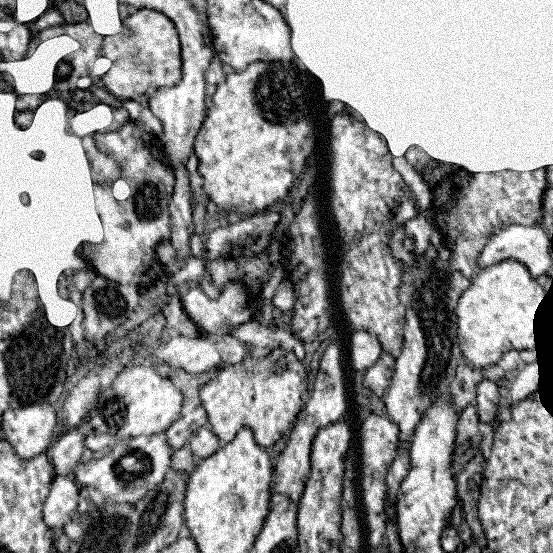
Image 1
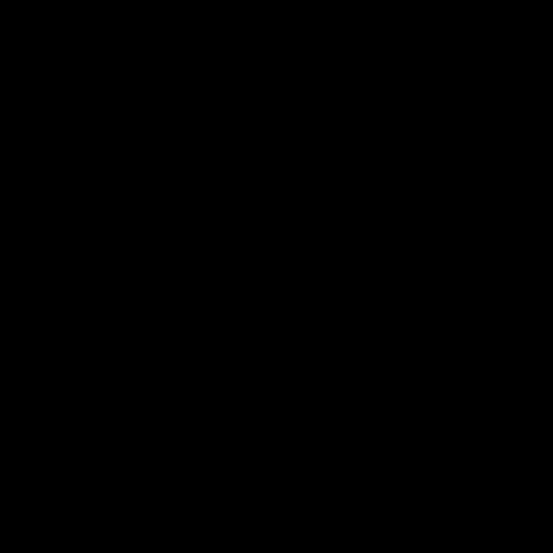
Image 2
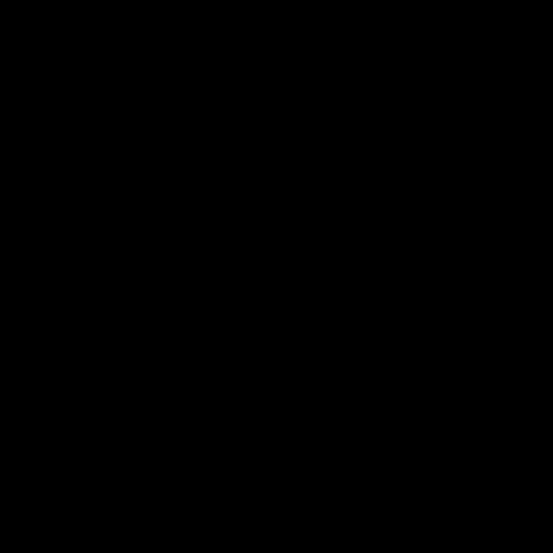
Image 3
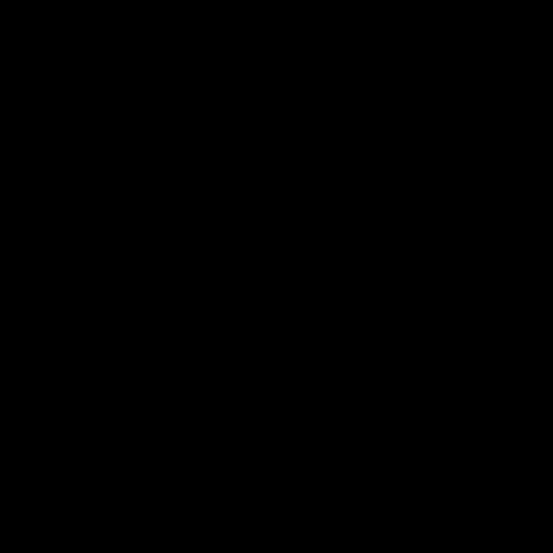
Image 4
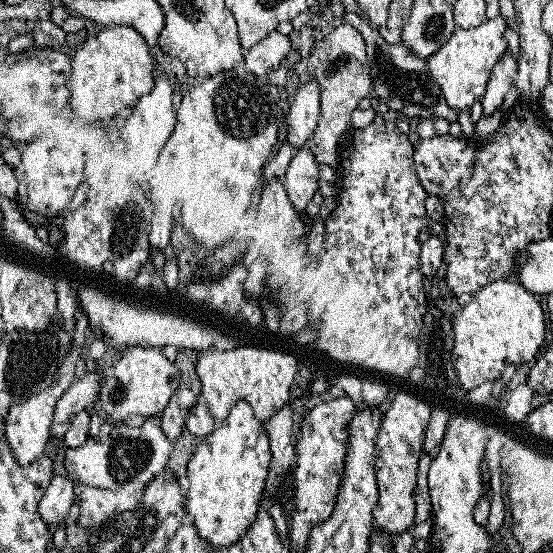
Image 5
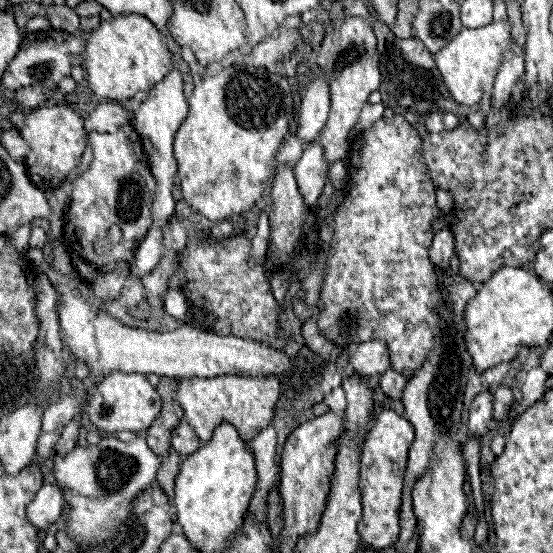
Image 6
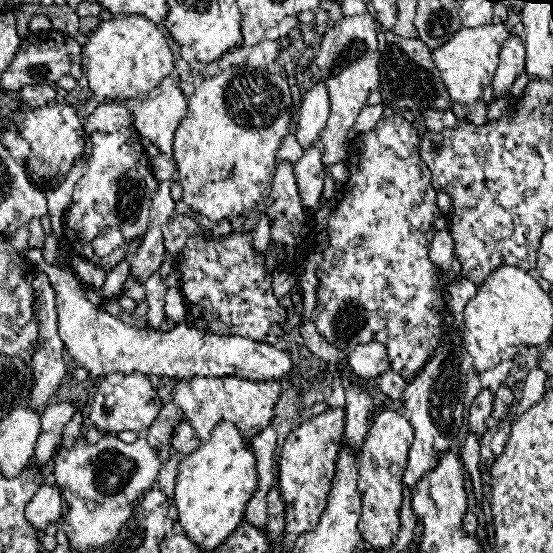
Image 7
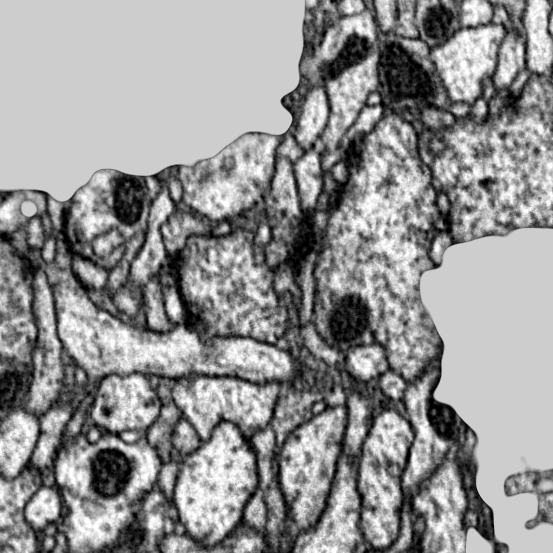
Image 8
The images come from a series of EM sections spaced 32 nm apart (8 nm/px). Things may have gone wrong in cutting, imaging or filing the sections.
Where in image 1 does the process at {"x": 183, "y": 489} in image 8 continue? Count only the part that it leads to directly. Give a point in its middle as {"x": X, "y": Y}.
{"x": 227, "y": 501}

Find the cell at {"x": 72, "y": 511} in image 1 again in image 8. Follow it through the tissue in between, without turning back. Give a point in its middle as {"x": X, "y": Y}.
{"x": 45, "y": 508}

